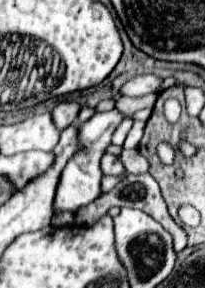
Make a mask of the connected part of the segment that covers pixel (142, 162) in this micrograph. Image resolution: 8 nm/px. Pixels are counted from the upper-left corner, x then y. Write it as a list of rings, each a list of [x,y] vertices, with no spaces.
[[[123,150],[121,160],[123,160],[123,166],[125,166],[125,170],[129,174],[145,174],[145,172],[149,172],[147,158],[143,158],[137,150]]]

